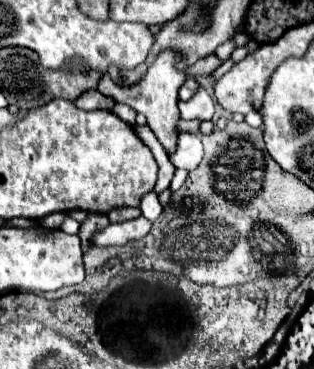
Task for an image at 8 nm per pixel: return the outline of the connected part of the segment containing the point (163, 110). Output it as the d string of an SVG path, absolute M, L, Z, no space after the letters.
M164 50L156 56L156 60L150 64L148 72L142 76L140 82L136 82L134 86L130 88L120 88L116 86L110 78L102 78L100 84L98 84L98 90L106 96L112 96L116 102L120 104L128 104L132 106L136 112L142 112L146 118L148 118L148 126L150 130L156 134L156 138L160 140L160 144L166 148L168 154L172 154L176 150L176 136L174 136L174 124L178 122L180 118L180 112L178 112L178 88L184 84L184 80L188 76L200 76L200 74L212 74L218 66L220 66L220 60L216 62L214 56L208 56L208 58L202 58L198 60L194 66L188 66L184 70L178 68L178 64L184 60L184 56L180 52L174 52L174 50Z

